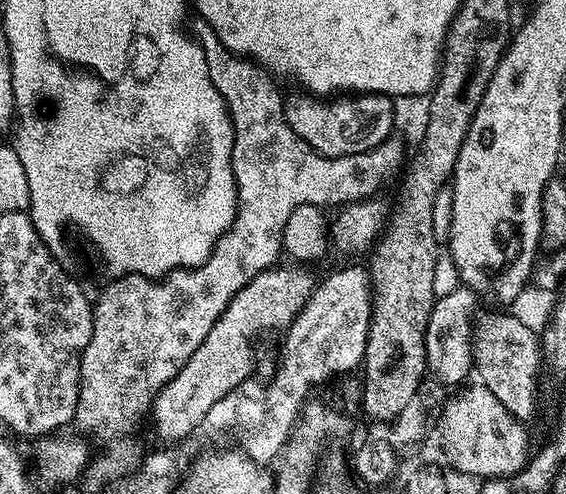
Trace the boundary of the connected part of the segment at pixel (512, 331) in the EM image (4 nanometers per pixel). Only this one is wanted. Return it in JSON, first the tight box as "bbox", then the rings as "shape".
{"bbox":[471,313,540,421],"shape":[[[510,313],[491,319],[479,317],[473,323],[471,356],[474,374],[479,374],[487,394],[497,397],[515,420],[527,421],[535,411],[535,394],[539,391],[540,336],[521,325]]]}

